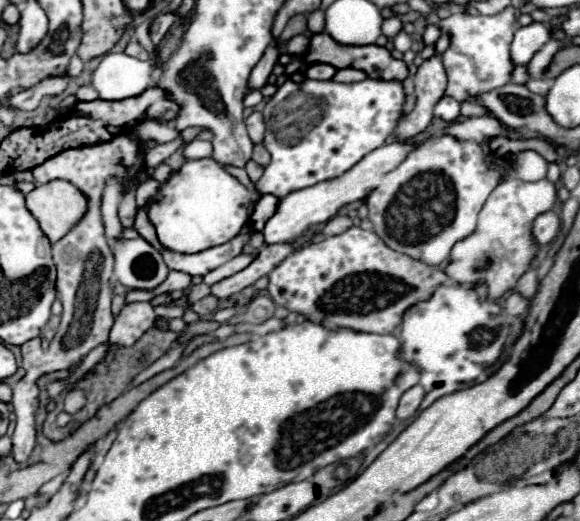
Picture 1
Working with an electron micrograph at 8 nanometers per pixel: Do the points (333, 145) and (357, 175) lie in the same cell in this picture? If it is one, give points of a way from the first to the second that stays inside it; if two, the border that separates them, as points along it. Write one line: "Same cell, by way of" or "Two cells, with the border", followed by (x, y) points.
Two cells, with the border (279, 197), (284, 197), (294, 190), (314, 186), (318, 182), (338, 178), (344, 172), (348, 172), (366, 154), (386, 143)

